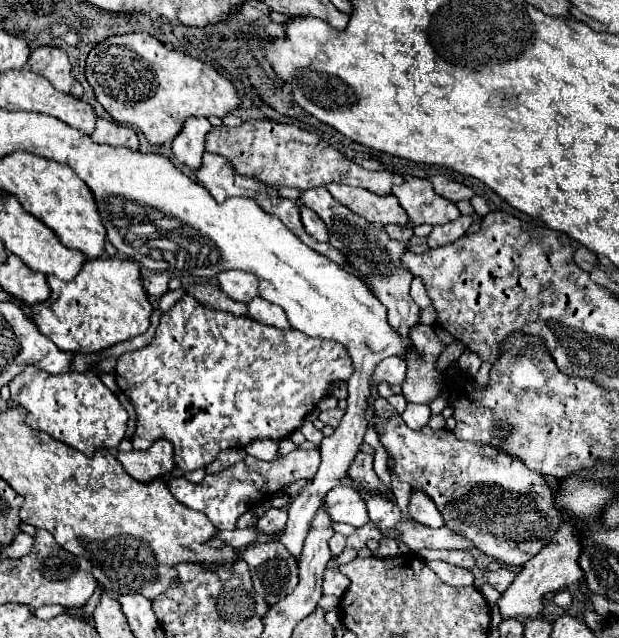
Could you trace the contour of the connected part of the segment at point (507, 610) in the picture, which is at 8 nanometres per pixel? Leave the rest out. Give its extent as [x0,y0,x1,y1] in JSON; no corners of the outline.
[497,525,583,619]

